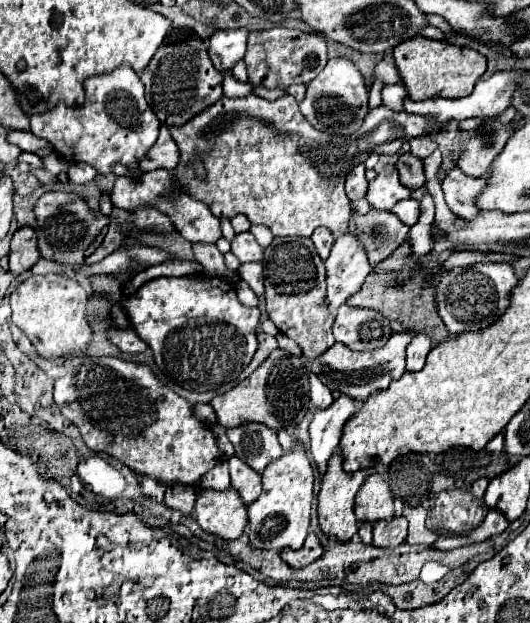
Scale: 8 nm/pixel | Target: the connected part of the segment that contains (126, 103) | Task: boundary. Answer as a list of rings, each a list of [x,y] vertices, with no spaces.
[[[120,65],[114,73],[102,77],[88,77],[82,109],[56,105],[42,117],[30,117],[30,125],[32,133],[48,139],[68,163],[88,163],[98,175],[112,173],[114,161],[134,169],[136,159],[148,153],[160,131],[160,121],[146,103],[144,85],[130,65]]]

